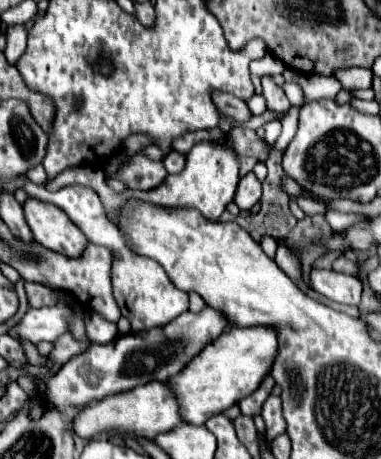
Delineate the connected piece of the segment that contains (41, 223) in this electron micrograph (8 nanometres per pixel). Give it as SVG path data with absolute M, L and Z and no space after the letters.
M28 196L24 202L24 216L36 242L54 252L80 256L88 244L88 238L72 224L68 214L54 204Z

